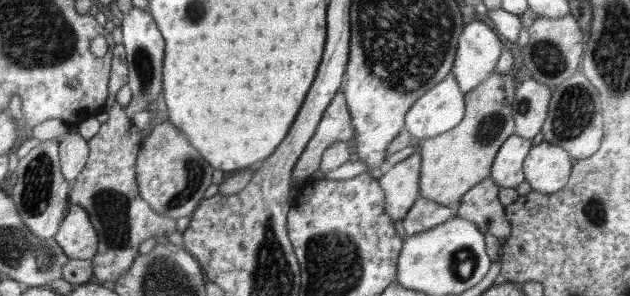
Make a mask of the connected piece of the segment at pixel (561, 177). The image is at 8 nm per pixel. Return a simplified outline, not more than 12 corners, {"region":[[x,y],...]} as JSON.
{"region":[[542,141],[522,168],[533,190],[549,195],[568,182],[572,158]]}

